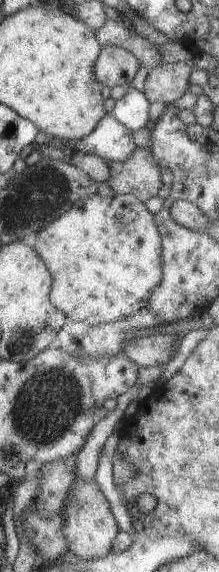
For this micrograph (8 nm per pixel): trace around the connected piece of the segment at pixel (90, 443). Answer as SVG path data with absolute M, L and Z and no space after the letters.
M134 384L132 389L117 396L116 405L113 410L107 411L104 418L97 420L92 426L84 440L82 448L76 454L74 479L90 480L94 477L97 458L102 449L103 443L111 435L113 426L124 418L123 412L126 406L135 398L139 398L141 385Z

